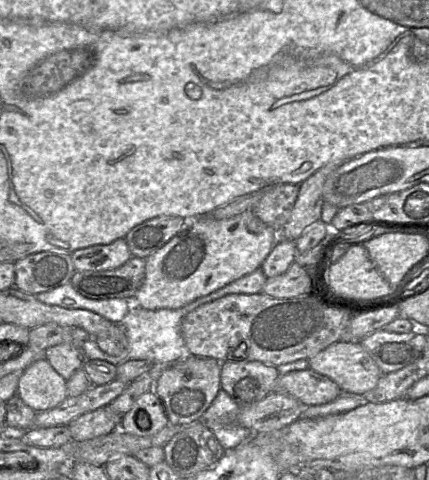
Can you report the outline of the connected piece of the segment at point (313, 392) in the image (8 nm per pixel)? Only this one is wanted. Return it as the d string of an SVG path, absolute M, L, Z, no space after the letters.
M311 369L279 375L274 392L283 392L308 407L332 402L342 395L334 381Z

